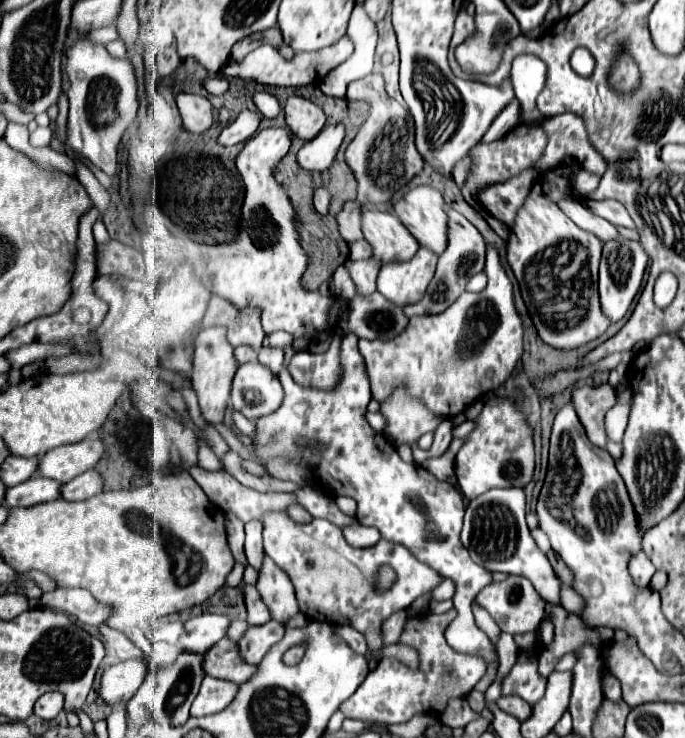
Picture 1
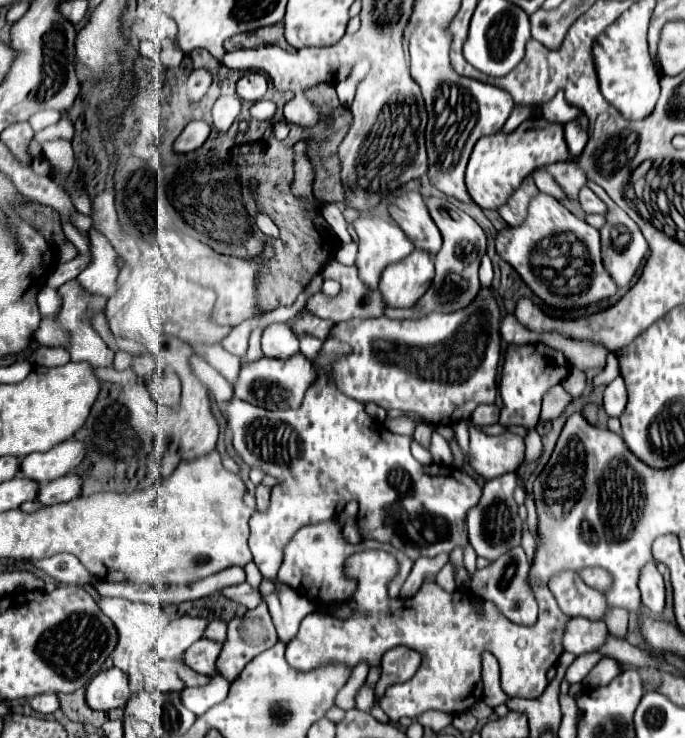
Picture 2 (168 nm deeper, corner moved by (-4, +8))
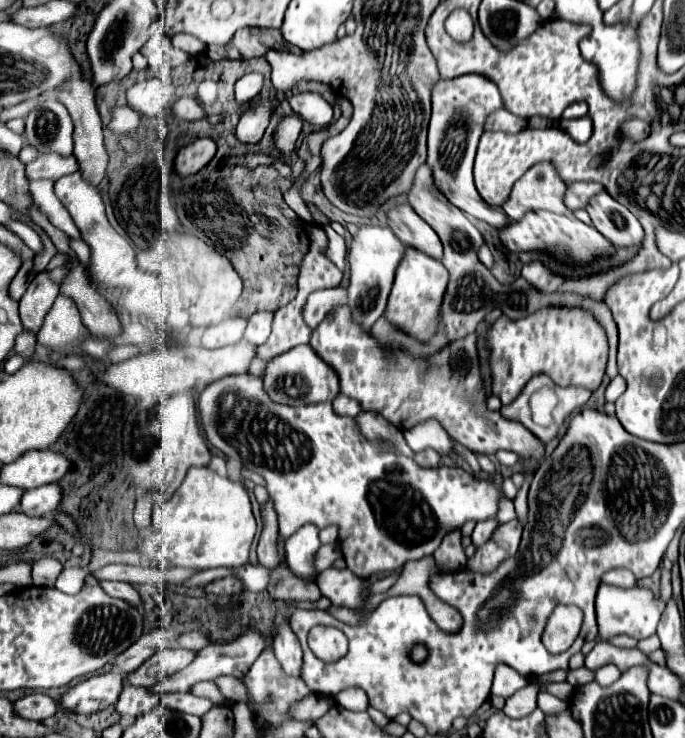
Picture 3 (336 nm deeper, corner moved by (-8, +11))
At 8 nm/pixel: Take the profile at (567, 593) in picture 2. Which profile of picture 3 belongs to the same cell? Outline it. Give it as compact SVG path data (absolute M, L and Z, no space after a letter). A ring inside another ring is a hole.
M599 584L597 590L597 600L595 600L595 610L597 610L597 624L601 628L599 640L611 640L619 634L633 636L637 640L643 640L651 634L655 634L655 628L659 624L659 618L665 610L665 602L655 598L655 594L649 588L619 588L611 584Z

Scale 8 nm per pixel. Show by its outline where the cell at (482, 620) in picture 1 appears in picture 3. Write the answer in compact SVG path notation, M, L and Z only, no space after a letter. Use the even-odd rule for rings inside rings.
M489 518L489 520L483 520L483 522L479 522L479 524L475 526L473 534L471 534L471 538L473 538L473 544L475 544L475 546L483 544L483 542L485 542L485 540L491 536L491 532L493 532L497 526L499 526L499 520L497 520L497 518Z

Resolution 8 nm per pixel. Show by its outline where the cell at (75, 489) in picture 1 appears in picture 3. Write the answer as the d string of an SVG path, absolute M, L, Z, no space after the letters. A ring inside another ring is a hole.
M47 484L47 488L35 488L31 492L23 492L19 502L19 512L27 516L49 516L59 504L59 486Z

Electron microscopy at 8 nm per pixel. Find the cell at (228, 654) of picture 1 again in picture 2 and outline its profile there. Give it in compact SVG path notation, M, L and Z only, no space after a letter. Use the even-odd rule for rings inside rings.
M201 639L193 647L189 647L181 657L193 671L211 677L211 675L217 675L215 671L217 671L217 659L219 659L221 647L223 647L221 641Z

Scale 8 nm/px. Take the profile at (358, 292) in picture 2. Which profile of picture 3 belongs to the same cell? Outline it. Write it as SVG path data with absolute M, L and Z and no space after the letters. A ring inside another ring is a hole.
M339 286L311 292L311 296L307 298L307 302L303 306L305 324L311 330L315 330L317 324L329 314L329 310L333 310L339 304L347 304L347 290L343 290Z

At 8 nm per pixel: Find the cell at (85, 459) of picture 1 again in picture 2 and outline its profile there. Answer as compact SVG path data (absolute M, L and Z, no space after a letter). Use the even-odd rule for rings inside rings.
M67 439L55 445L51 451L45 453L31 453L21 461L21 475L37 481L49 483L71 473L87 453L87 445L77 439Z

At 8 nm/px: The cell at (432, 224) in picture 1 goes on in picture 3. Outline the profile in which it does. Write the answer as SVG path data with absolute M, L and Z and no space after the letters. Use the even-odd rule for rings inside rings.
M401 204L391 208L387 212L387 224L405 246L417 248L419 252L425 252L435 260L443 258L443 246L439 236L427 222L423 222L415 212L411 212L411 206Z

